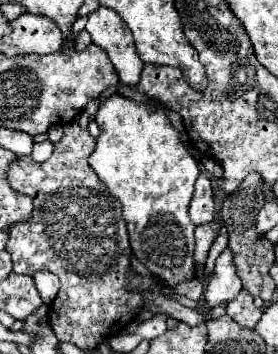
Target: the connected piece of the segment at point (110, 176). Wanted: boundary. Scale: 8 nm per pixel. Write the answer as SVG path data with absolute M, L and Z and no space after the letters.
M115 94L97 110L97 124L101 136L97 148L89 156L89 164L99 180L109 188L123 206L127 220L131 250L137 260L161 280L161 284L175 288L179 282L195 278L193 260L193 222L189 220L189 202L193 186L199 176L199 164L179 140L179 132L171 126L167 114L159 106L149 112L145 104Z

